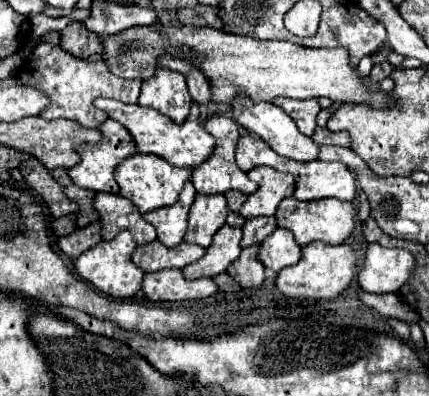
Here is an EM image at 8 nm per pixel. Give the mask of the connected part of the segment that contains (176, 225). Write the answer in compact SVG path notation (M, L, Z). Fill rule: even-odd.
M186 180L184 190L180 192L180 198L176 204L144 214L144 218L156 228L158 240L164 246L176 246L182 242L186 234L186 224L188 224L188 210L194 202L194 196L196 196L196 190L192 182Z

